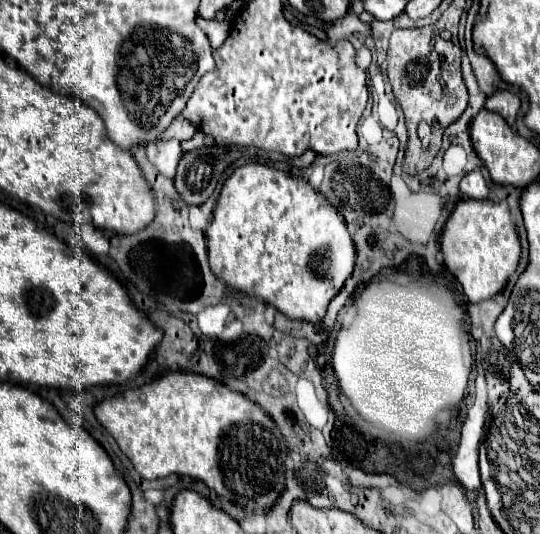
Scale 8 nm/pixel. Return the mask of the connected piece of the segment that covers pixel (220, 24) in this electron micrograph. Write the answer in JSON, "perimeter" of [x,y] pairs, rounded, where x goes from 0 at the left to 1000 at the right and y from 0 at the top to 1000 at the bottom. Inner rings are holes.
{"perimeter":[[[367,32],[363,43],[370,47],[370,54],[381,58],[393,92],[404,92],[404,88],[415,81],[415,73],[422,69],[422,62],[426,62],[426,43],[419,43],[419,39],[404,39],[404,36],[381,39],[381,36]]]}

